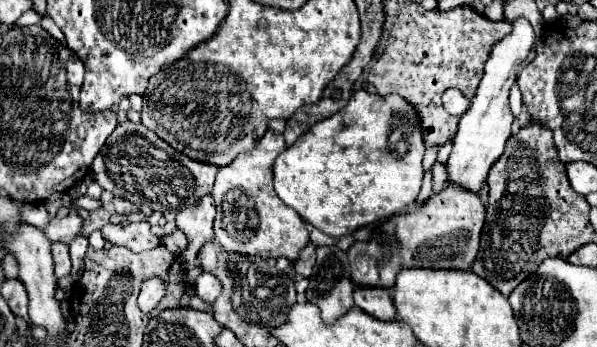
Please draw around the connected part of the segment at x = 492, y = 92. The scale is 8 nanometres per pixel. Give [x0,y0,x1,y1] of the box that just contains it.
[448,16,536,192]

